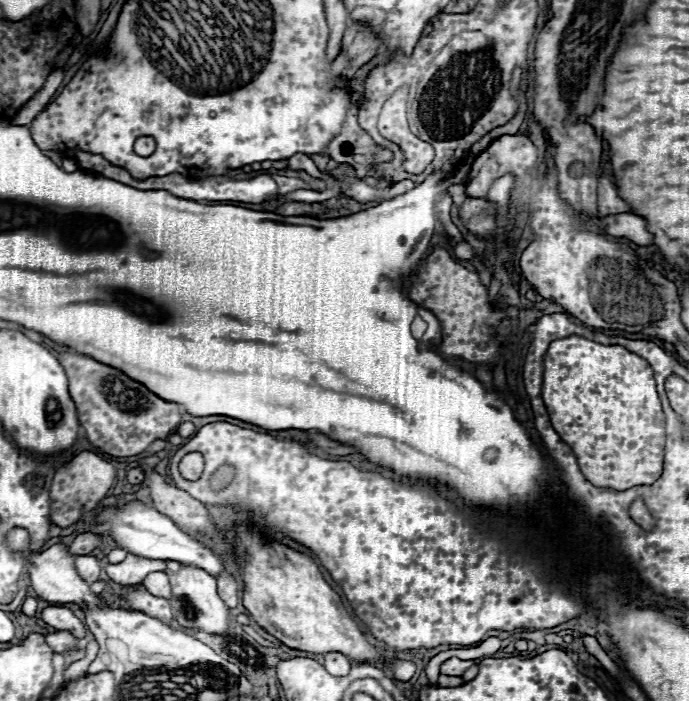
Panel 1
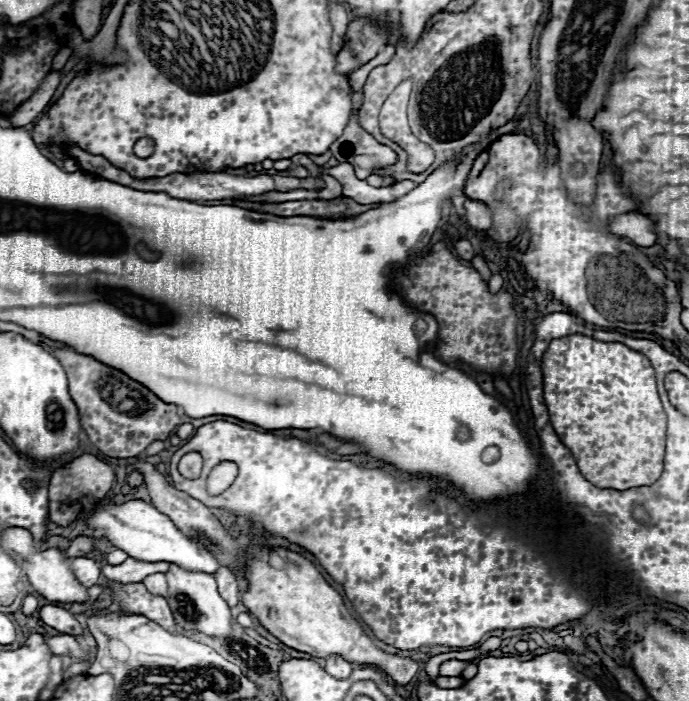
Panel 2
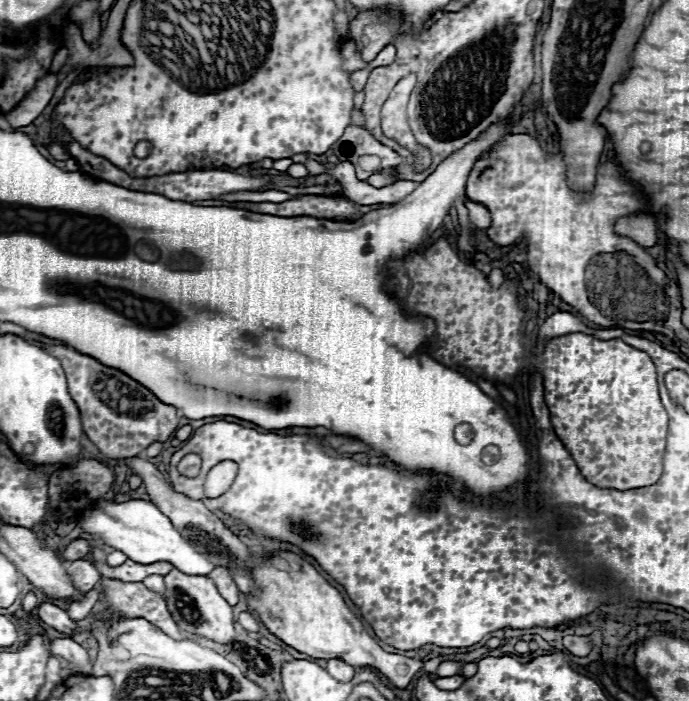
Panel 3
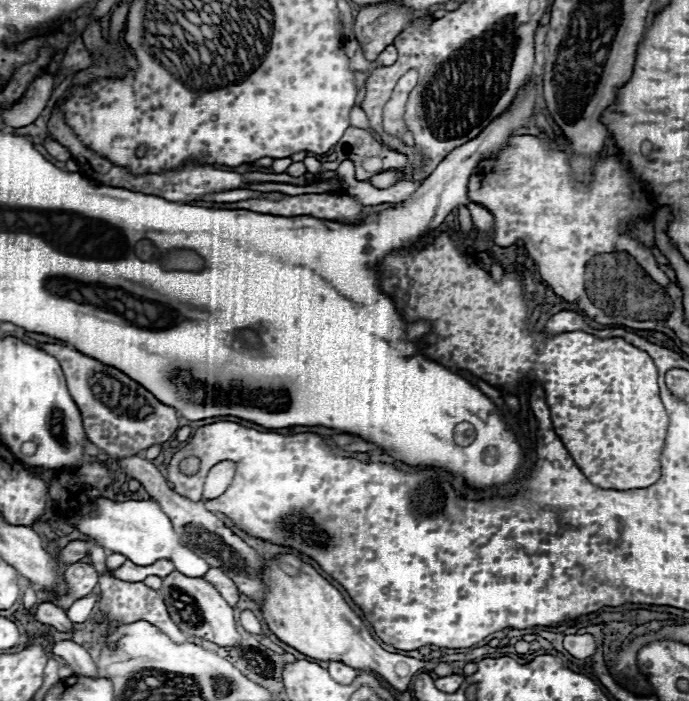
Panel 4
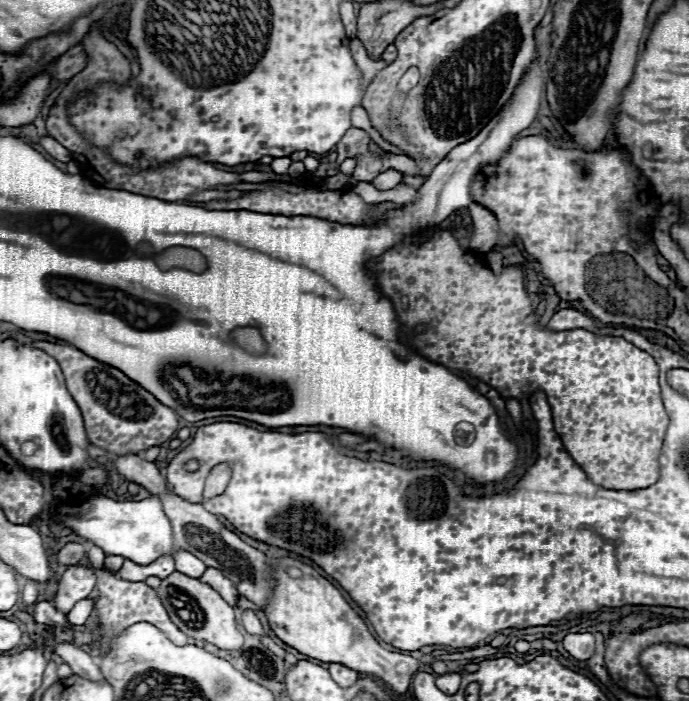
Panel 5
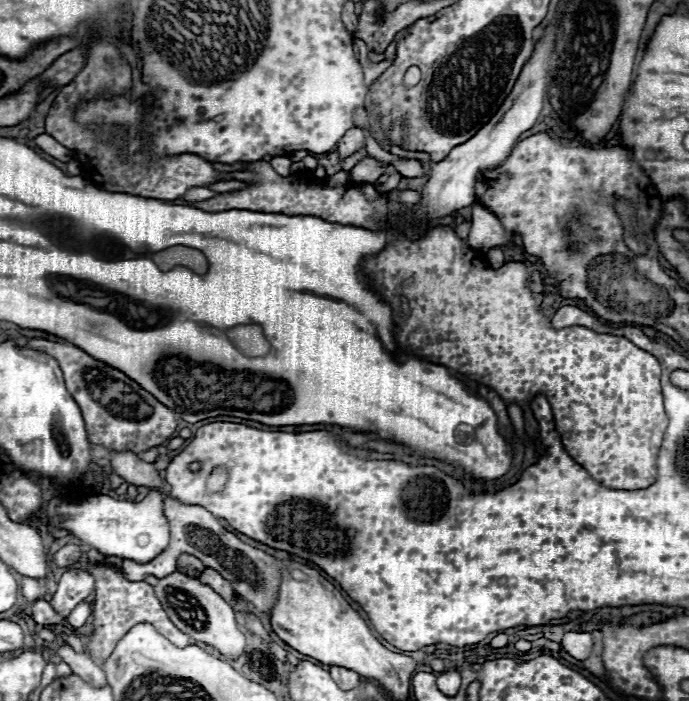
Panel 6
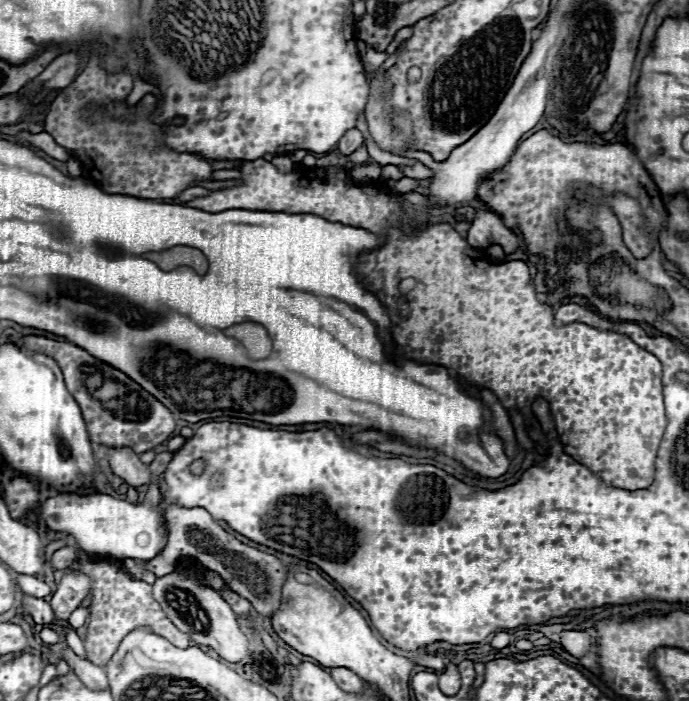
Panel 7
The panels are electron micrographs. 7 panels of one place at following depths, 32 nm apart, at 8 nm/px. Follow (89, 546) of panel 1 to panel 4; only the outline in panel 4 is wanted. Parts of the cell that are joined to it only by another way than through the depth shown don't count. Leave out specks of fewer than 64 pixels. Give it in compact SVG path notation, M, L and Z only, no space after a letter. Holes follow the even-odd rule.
M74 540L74 542L70 542L66 548L60 550L58 558L60 558L60 562L68 562L68 564L72 564L72 562L82 560L86 554L88 554L88 546L86 546L86 542L82 542L82 540Z

